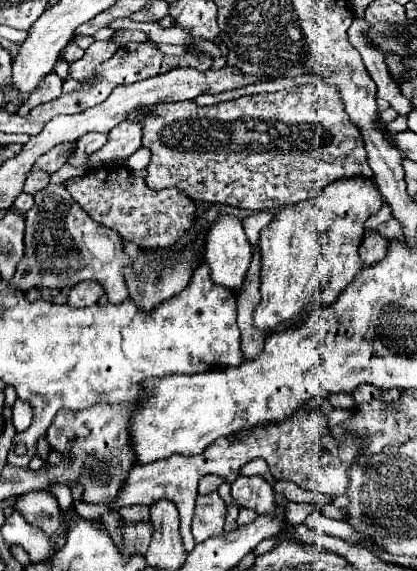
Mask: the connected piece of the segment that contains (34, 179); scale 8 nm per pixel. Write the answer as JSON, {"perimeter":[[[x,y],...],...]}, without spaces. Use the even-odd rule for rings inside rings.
{"perimeter":[[[41,169],[31,171],[29,177],[27,177],[27,181],[25,181],[25,193],[33,195],[33,193],[37,193],[37,189],[47,187],[47,185],[49,185],[49,177],[51,177],[51,175],[45,173],[45,171],[41,171]]]}

